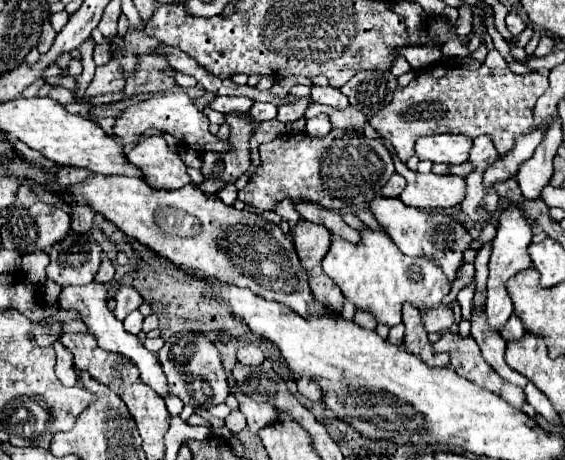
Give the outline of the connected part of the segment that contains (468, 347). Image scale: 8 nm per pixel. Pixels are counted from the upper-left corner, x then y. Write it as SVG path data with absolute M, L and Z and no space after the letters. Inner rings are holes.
M450 332L442 334L442 338L432 344L434 352L446 352L450 354L450 364L454 368L456 374L460 374L462 378L468 378L470 382L484 386L488 390L492 390L494 394L498 394L500 398L504 398L510 406L514 408L522 408L524 406L524 392L518 386L506 384L506 380L502 380L484 360L480 354L478 344L474 342L472 336L454 336Z

